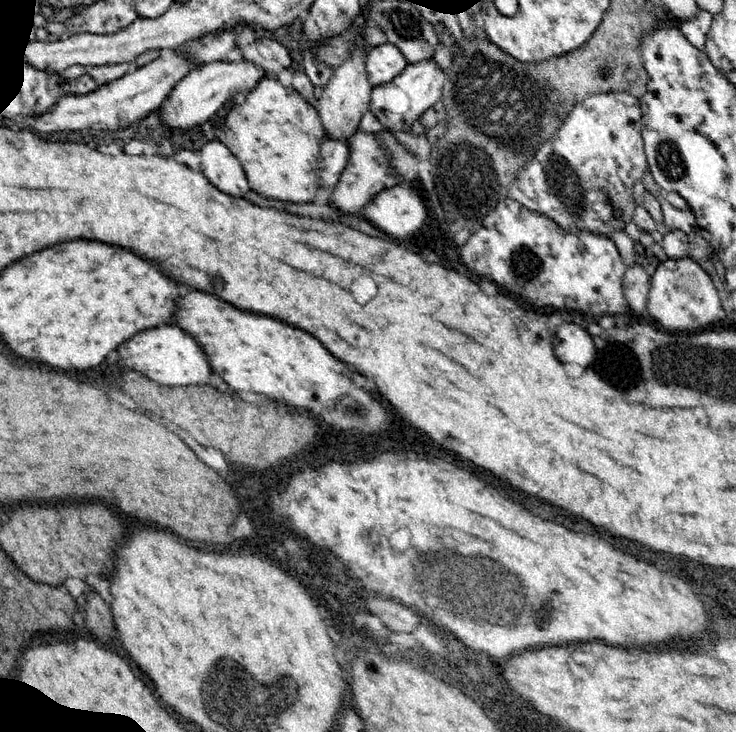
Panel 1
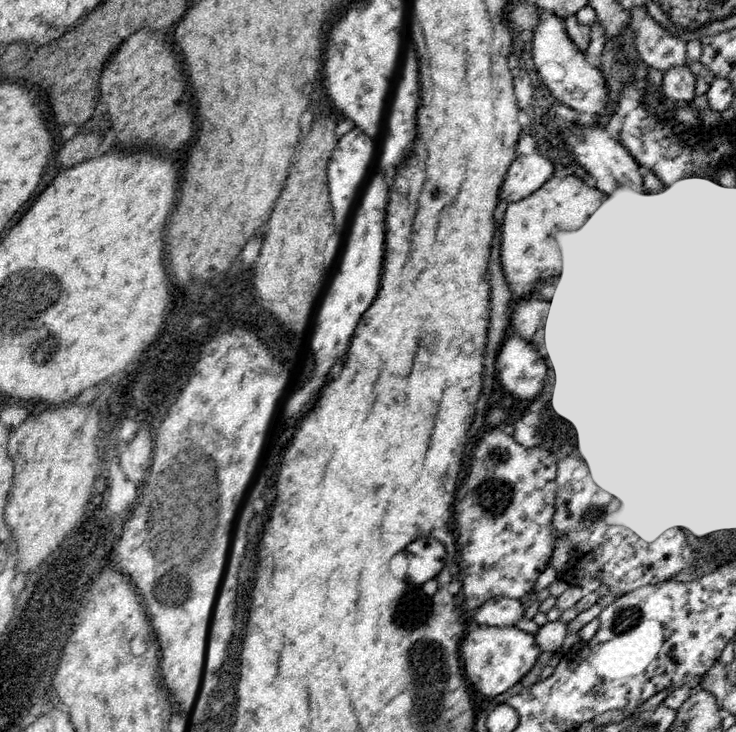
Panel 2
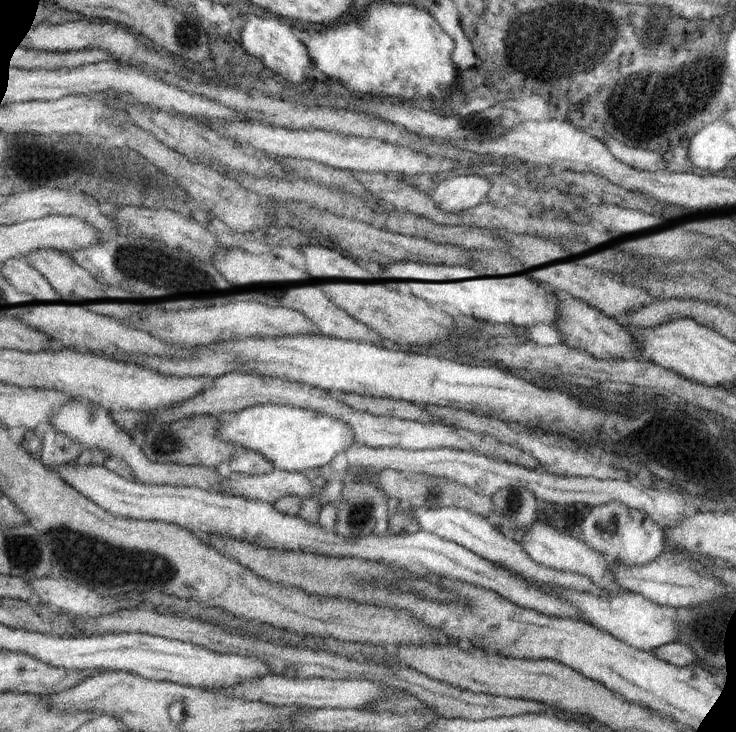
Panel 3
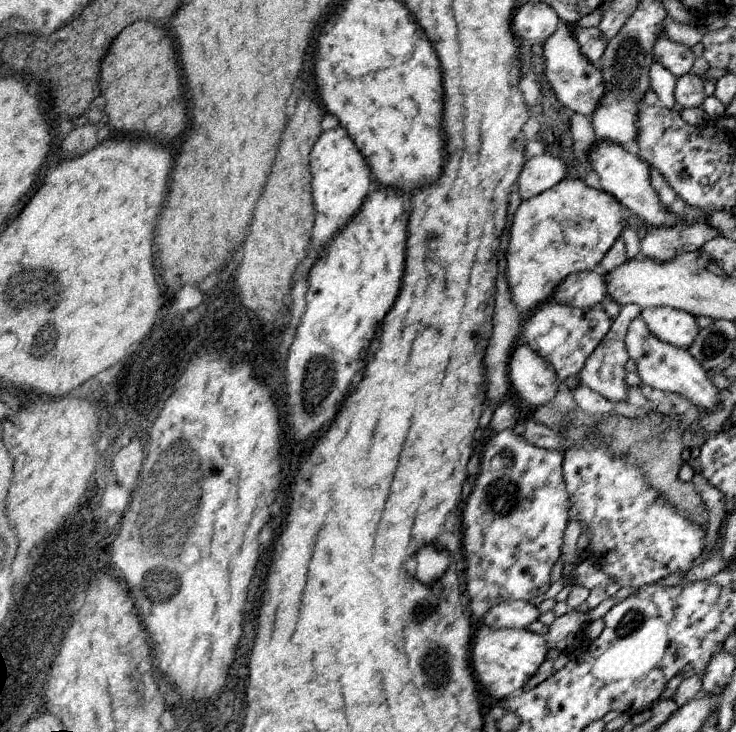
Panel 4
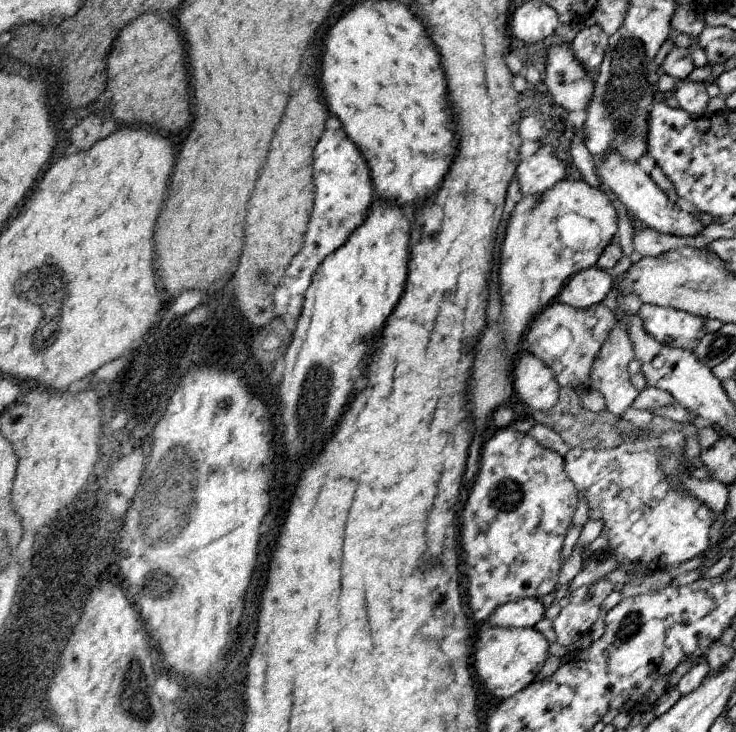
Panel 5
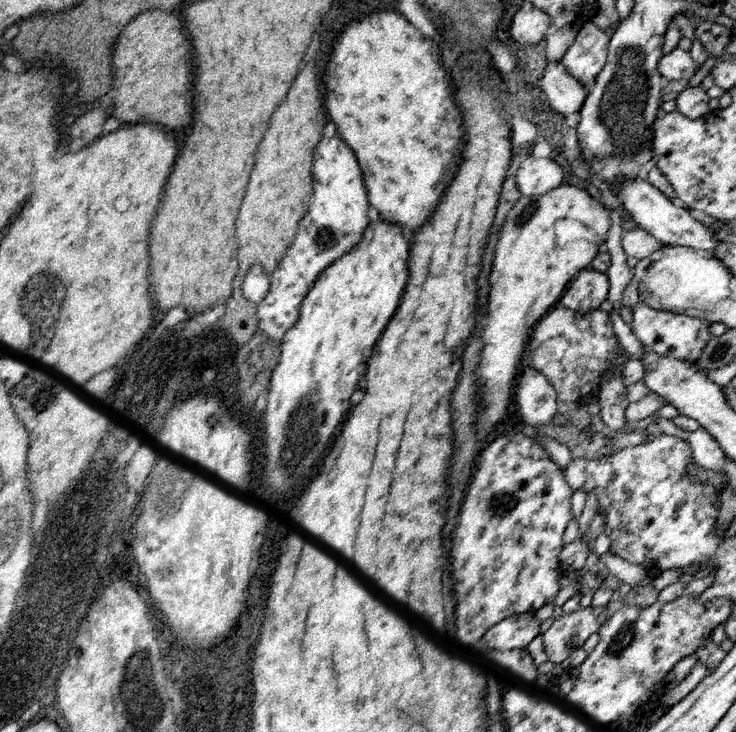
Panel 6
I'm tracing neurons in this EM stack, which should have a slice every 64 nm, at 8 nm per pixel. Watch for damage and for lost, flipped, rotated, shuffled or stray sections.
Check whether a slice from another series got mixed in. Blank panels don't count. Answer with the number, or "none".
3

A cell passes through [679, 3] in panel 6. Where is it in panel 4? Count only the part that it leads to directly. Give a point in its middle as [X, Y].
[625, 67]

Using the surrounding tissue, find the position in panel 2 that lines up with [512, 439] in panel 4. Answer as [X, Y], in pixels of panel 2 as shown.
[505, 437]

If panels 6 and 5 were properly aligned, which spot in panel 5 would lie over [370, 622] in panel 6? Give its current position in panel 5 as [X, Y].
[357, 643]

